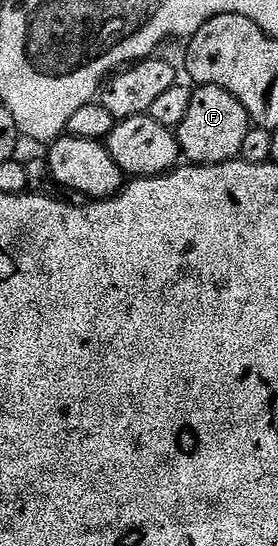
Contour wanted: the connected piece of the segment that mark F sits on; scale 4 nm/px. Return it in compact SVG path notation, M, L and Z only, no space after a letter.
M202 84L193 91L190 110L186 110L186 118L182 118L182 122L174 131L176 141L180 143L180 155L188 164L221 164L239 157L249 127L248 111L242 106L242 102L238 102L238 98L234 98L234 94L213 84Z

